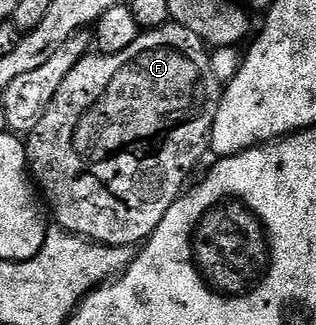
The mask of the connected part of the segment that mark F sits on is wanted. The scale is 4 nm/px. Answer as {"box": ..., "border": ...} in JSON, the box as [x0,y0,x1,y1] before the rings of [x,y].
{"box":[26,23,222,247],"border":[[[169,23],[160,29],[141,32],[140,37],[134,39],[134,43],[130,43],[130,47],[126,47],[126,51],[117,53],[96,51],[85,57],[76,66],[76,70],[69,75],[66,83],[62,83],[58,95],[54,95],[54,99],[50,103],[46,115],[42,115],[38,127],[34,127],[34,131],[27,134],[26,137],[31,180],[38,186],[54,221],[54,216],[56,216],[55,224],[59,228],[76,237],[84,237],[87,241],[97,245],[136,247],[151,237],[158,227],[158,223],[162,223],[162,219],[166,219],[166,211],[170,211],[172,204],[185,192],[186,186],[189,184],[188,176],[195,171],[196,164],[204,157],[204,152],[207,154],[210,149],[214,115],[218,115],[220,106],[222,81],[216,78],[216,69],[212,66],[212,57],[208,53],[211,53],[209,46],[205,45],[202,39],[198,39],[198,35],[194,35],[194,31],[186,31],[186,27]]]}

